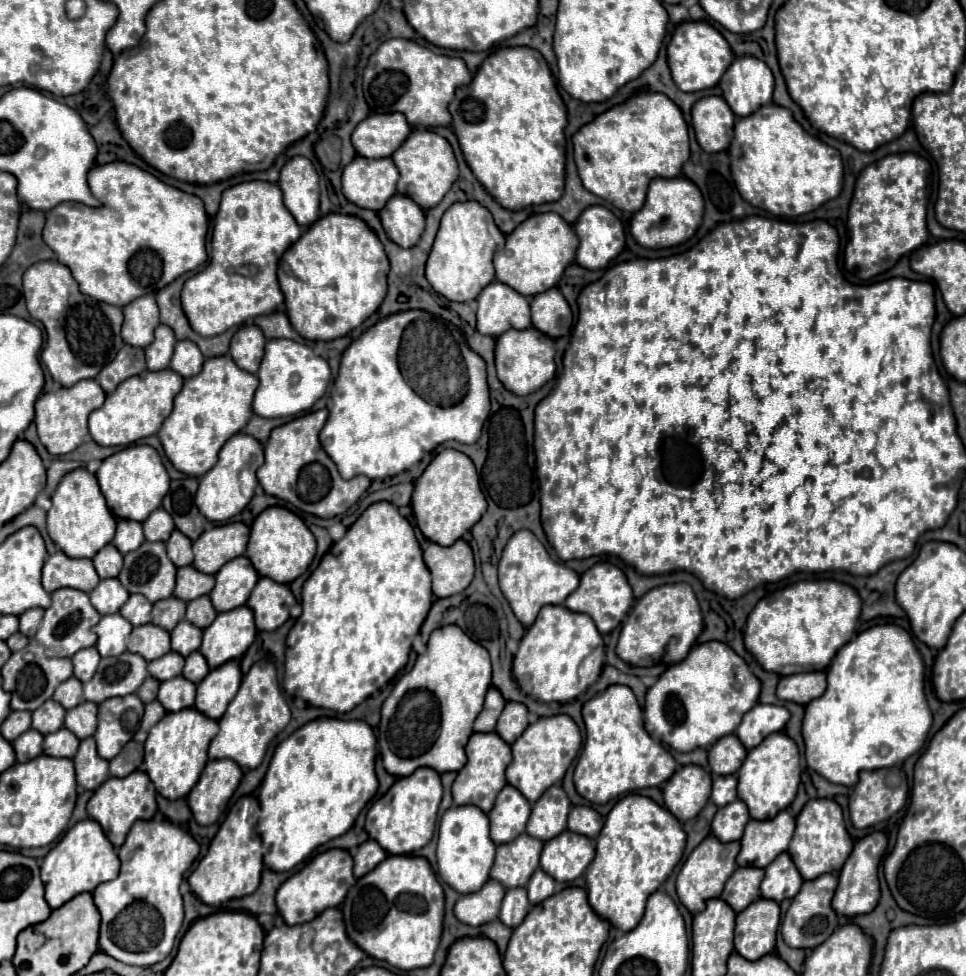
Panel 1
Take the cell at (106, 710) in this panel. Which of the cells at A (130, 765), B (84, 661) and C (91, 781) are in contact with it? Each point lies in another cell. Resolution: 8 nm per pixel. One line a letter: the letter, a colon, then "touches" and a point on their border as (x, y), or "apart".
A: touches (121, 749)
B: apart
C: touches (97, 750)

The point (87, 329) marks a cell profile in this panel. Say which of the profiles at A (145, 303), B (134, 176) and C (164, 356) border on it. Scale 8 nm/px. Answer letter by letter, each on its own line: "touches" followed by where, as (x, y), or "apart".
A: touches (121, 326)
B: touches (80, 288)
C: apart

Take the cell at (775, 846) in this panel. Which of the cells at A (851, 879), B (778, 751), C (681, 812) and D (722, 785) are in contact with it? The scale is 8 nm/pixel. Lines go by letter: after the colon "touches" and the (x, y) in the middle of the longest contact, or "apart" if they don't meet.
A: apart
B: touches (771, 818)
C: apart
D: apart

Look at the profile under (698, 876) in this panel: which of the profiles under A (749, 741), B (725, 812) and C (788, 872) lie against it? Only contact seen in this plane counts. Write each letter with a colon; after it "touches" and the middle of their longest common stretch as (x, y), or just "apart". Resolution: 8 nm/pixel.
A: apart
B: touches (721, 841)
C: apart

